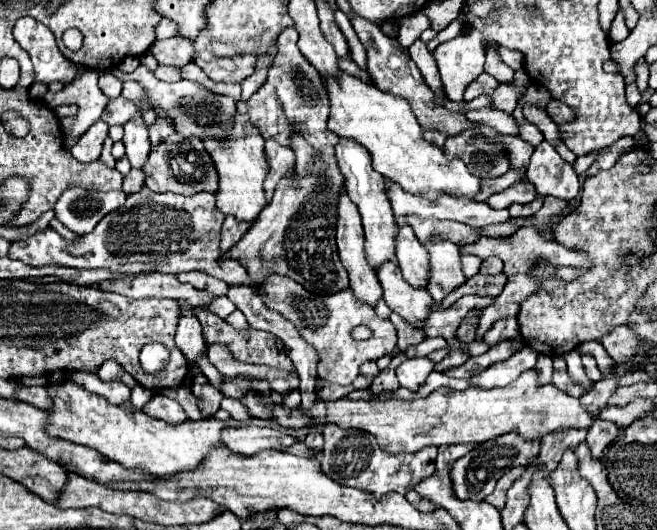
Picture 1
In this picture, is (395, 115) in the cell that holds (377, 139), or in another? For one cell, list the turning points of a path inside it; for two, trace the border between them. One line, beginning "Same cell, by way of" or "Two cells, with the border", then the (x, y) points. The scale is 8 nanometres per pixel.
Same cell, by way of (378, 144)

